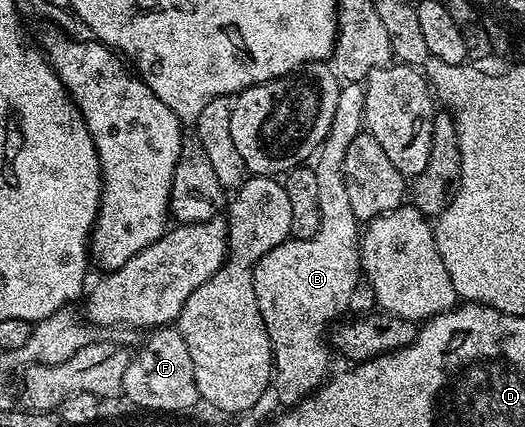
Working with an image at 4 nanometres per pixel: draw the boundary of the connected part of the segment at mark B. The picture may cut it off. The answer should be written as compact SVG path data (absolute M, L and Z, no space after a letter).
M344 83L338 93L338 109L334 109L330 133L314 156L320 210L318 233L309 239L290 237L282 245L274 245L274 249L258 260L252 270L254 297L258 297L258 309L272 346L274 387L280 390L281 401L288 403L284 405L295 405L307 399L329 378L330 343L326 332L341 318L340 314L347 312L350 293L354 293L362 281L362 227L354 217L354 209L350 209L344 166L346 149L350 149L354 137L362 134L363 127L364 85Z

